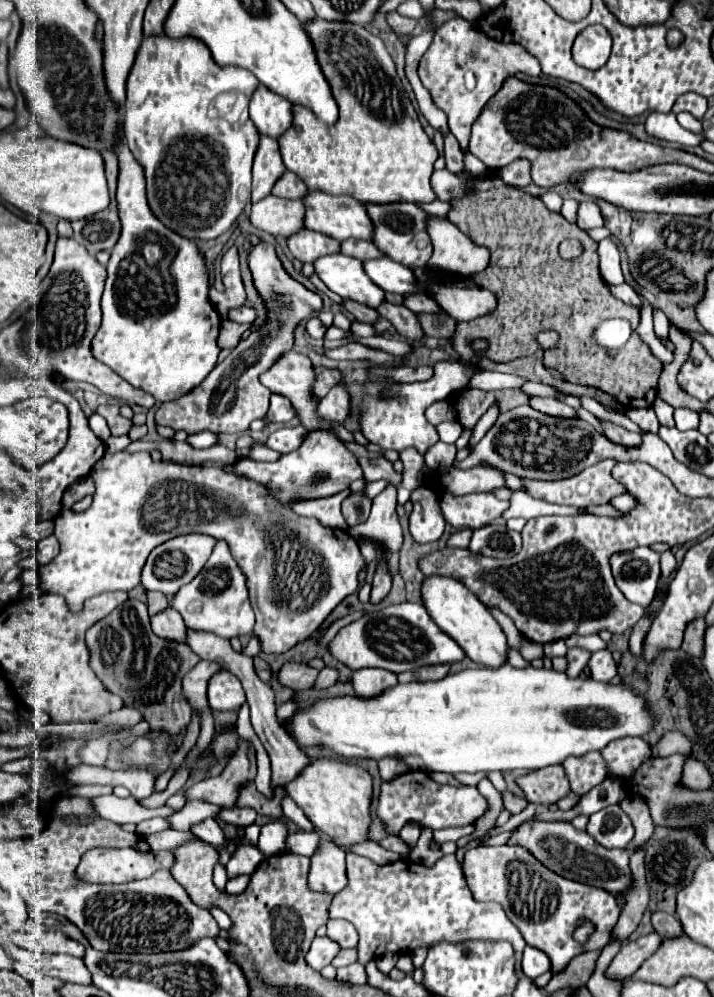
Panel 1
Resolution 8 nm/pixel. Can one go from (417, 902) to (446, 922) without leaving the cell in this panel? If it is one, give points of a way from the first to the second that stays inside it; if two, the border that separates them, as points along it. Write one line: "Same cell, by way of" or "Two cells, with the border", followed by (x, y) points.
Same cell, by way of (431, 920)

